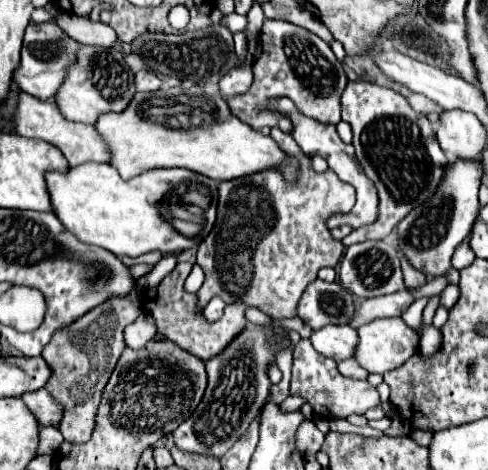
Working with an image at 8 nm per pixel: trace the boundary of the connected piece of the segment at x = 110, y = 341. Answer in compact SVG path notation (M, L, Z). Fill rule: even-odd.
M137 288L133 294L127 294L123 298L115 296L107 300L105 304L93 308L73 324L61 328L53 334L51 342L43 348L43 358L53 370L51 380L47 382L47 390L51 396L63 404L65 414L59 424L59 430L69 444L83 444L91 438L97 418L97 408L101 400L101 392L105 384L109 382L109 376L125 350L123 342L123 328L137 320L137 316L143 312L143 292Z

